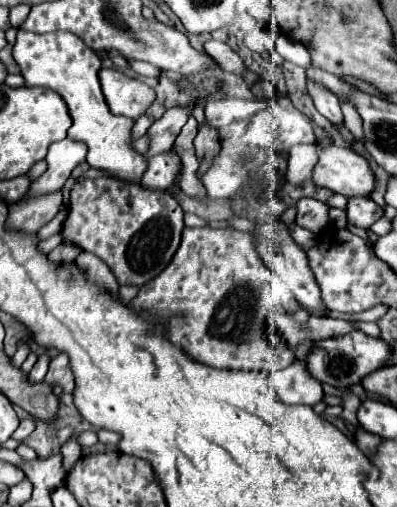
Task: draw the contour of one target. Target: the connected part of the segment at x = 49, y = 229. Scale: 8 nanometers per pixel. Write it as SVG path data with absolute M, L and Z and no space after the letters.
M61 211L61 213L57 213L55 215L55 219L53 221L49 221L37 235L39 235L39 239L47 239L47 237L51 237L51 235L55 235L55 233L59 233L61 231L61 225L63 225L63 221L65 221L65 217L67 217L67 211Z

